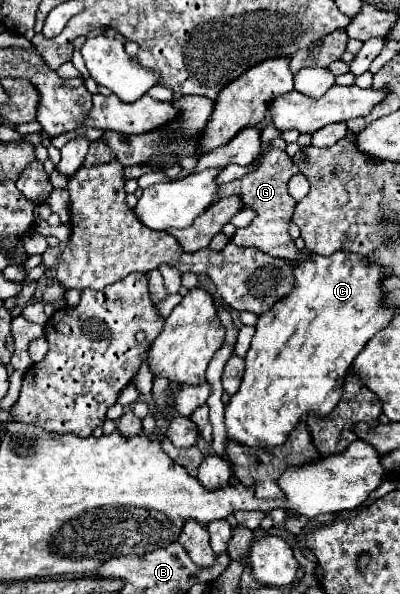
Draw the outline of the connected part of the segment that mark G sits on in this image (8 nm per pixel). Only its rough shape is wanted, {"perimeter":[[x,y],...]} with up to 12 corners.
{"perimeter":[[263,148],[257,168],[221,184],[257,214],[231,242],[271,256],[309,260],[287,232],[299,172],[285,150]]}

